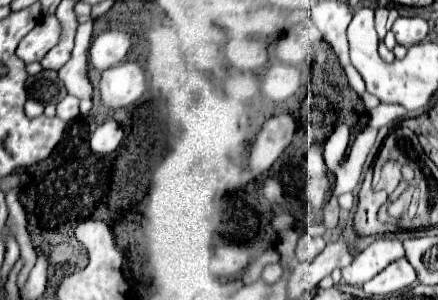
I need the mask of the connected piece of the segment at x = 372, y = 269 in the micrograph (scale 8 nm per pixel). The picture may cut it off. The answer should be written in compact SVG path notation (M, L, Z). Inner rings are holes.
M394 234L376 236L372 244L368 244L350 266L342 270L342 280L346 284L364 284L382 272L390 262L404 256L402 242Z

